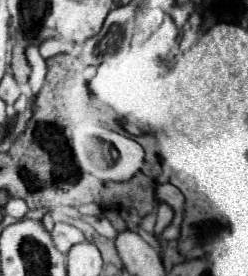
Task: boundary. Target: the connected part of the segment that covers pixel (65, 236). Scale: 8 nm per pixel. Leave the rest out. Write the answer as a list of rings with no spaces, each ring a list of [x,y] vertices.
[[[55,224],[55,228],[51,230],[51,238],[55,242],[55,248],[61,254],[67,254],[67,250],[71,246],[75,246],[75,244],[85,240],[85,236],[75,226],[69,226],[69,224]]]

